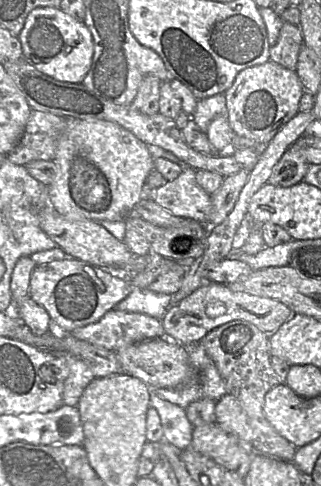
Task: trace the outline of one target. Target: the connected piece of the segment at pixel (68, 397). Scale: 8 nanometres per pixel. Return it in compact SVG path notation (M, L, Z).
M70 354L61 355L65 358L68 367L63 389L63 403L77 407L83 391L95 376L81 359Z

